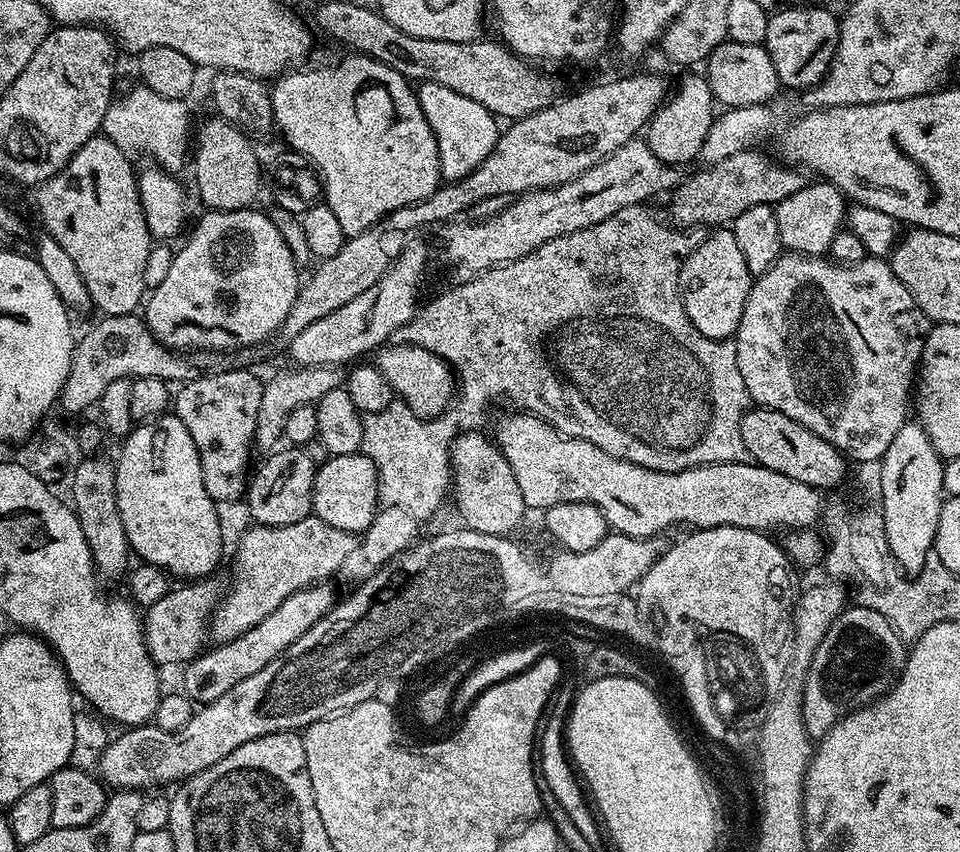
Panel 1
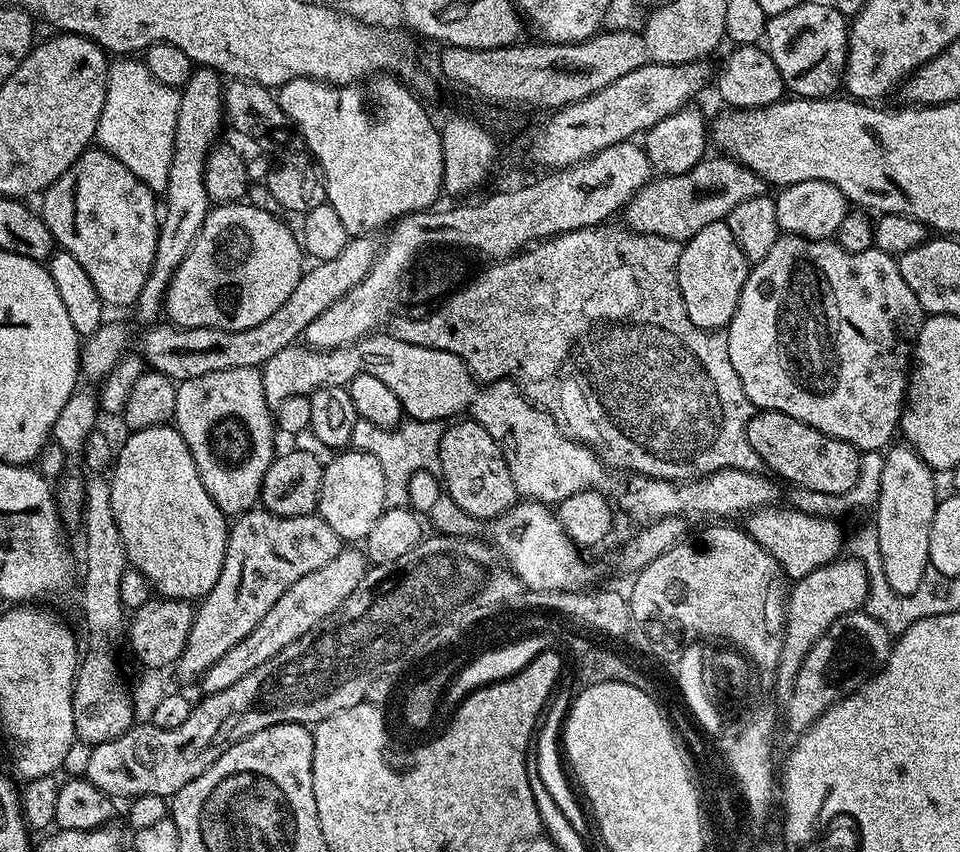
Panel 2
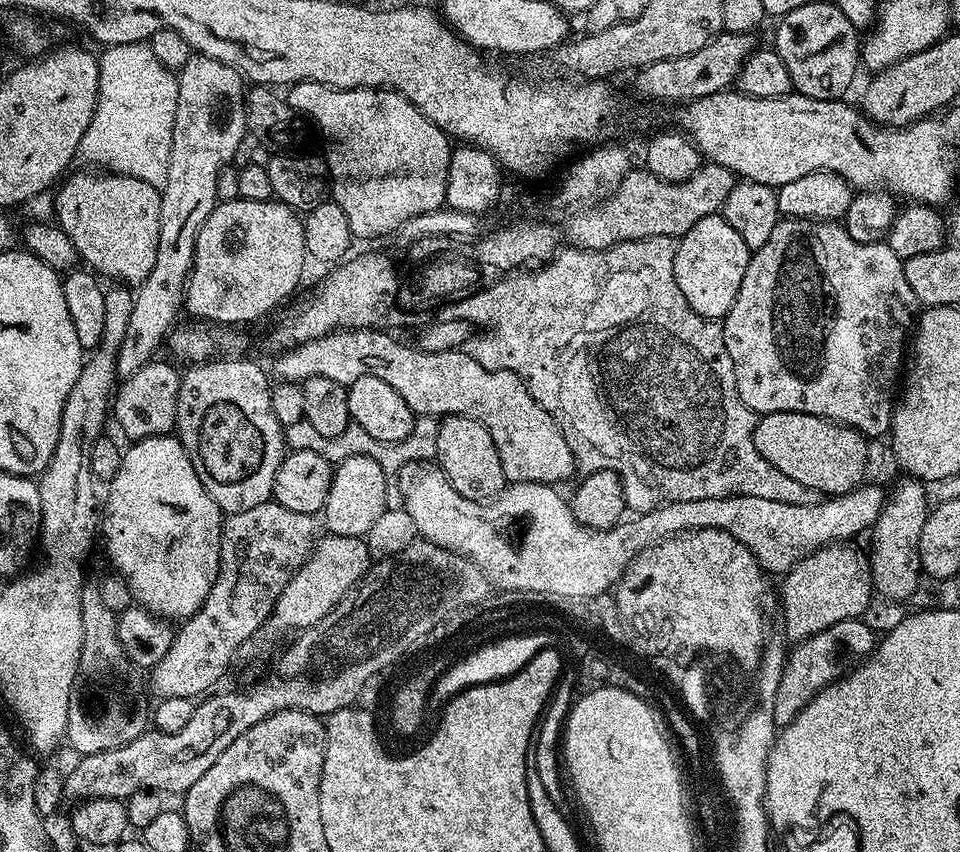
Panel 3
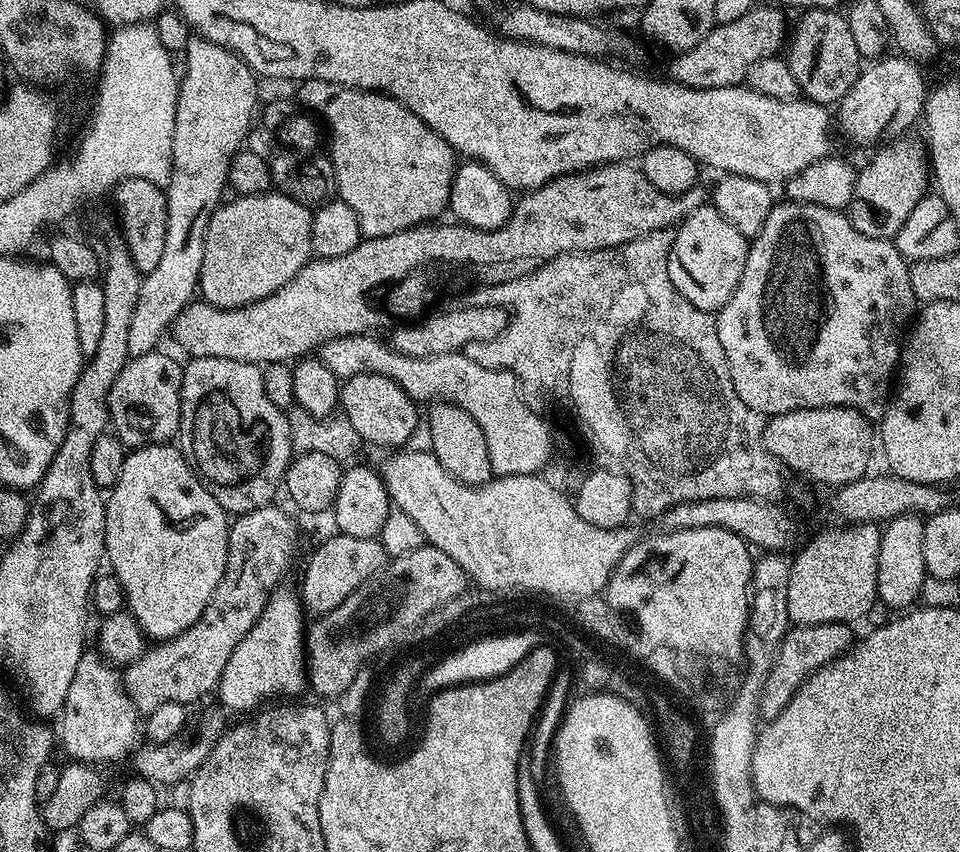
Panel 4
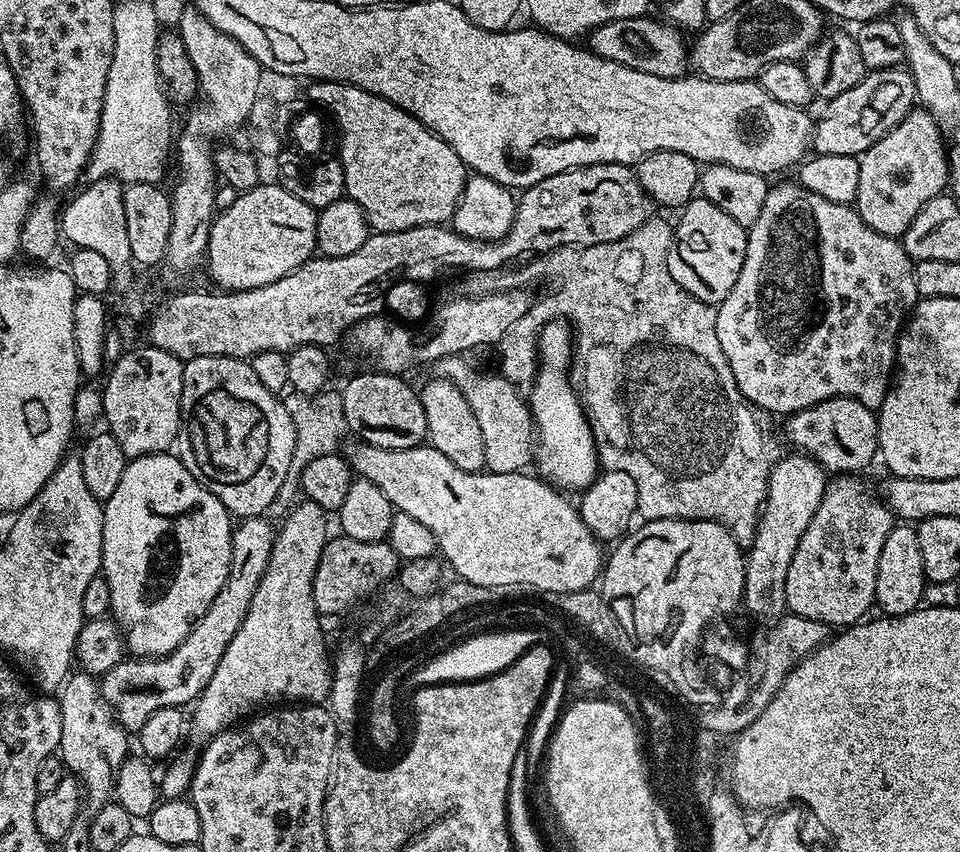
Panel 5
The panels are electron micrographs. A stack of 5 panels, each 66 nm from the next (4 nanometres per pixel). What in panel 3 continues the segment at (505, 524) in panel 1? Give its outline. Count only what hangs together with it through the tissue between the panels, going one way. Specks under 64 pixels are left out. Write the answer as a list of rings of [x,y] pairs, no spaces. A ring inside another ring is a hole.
[[[446,416],[436,425],[435,463],[450,478],[450,486],[462,494],[462,498],[486,501],[500,495],[506,487],[502,458],[498,458],[498,446],[490,438],[490,430],[474,418]]]

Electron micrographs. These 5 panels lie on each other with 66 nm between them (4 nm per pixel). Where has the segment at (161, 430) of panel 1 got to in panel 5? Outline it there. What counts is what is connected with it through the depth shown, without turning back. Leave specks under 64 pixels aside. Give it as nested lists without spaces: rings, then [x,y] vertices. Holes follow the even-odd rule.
[[[159,452],[129,459],[122,482],[110,499],[103,501],[102,575],[110,586],[111,619],[120,625],[126,648],[133,657],[155,658],[176,649],[210,610],[218,590],[230,574],[233,517],[186,470],[179,455]]]

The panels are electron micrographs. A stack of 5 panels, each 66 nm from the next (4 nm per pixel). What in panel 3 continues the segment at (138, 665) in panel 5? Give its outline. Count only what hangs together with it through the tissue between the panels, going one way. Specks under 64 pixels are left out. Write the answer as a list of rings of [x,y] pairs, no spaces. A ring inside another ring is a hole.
[[[273,499],[262,502],[262,506],[233,512],[227,517],[224,525],[224,547],[220,554],[220,572],[206,602],[175,629],[170,650],[166,650],[166,656],[150,670],[152,688],[157,692],[157,697],[200,698],[215,689],[212,687],[223,678],[232,659],[237,659],[246,638],[254,635],[268,621],[272,607],[278,602],[282,590],[286,590],[286,582],[294,578],[296,571],[316,551],[316,520],[317,517],[313,514],[298,514],[298,510],[286,510],[286,506]]]

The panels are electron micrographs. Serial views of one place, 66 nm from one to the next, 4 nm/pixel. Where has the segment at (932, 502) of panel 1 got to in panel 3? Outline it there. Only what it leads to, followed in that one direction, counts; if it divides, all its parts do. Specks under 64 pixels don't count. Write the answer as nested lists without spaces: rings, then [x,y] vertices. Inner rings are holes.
[[[901,475],[896,489],[889,491],[882,514],[875,528],[871,529],[872,548],[872,586],[880,592],[885,601],[908,602],[908,599],[920,588],[920,543],[922,542],[922,526],[926,526],[926,518],[930,511],[930,503],[924,497],[925,485],[921,481],[907,475]]]

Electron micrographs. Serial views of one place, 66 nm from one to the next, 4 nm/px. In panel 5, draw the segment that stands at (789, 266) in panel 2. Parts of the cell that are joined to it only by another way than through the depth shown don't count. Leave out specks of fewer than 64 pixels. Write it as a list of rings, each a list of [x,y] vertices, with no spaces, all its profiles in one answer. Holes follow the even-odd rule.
[[[798,182],[773,183],[766,194],[766,202],[762,204],[762,214],[758,214],[758,222],[754,222],[751,228],[747,229],[747,233],[746,258],[742,262],[738,282],[734,282],[734,290],[730,290],[730,294],[726,294],[726,298],[716,308],[718,346],[722,346],[722,354],[726,354],[726,362],[730,362],[734,382],[745,400],[761,413],[800,412],[835,396],[849,396],[862,402],[862,406],[873,410],[880,409],[894,379],[896,337],[900,335],[900,329],[904,327],[904,321],[908,319],[918,299],[914,286],[916,265],[906,254],[903,243],[897,237],[870,230],[870,226],[862,222],[853,205],[830,202],[827,198],[821,198],[819,194],[806,190]]]

